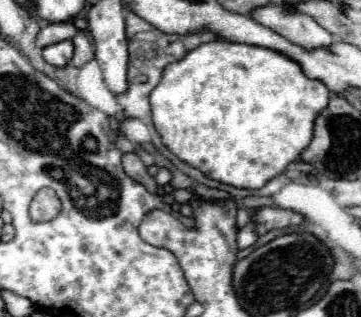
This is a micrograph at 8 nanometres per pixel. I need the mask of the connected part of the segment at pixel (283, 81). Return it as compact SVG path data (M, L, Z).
M213 40L213 42L207 42L207 44L201 44L199 48L191 50L185 54L183 60L177 60L173 64L169 64L165 70L163 70L163 78L161 82L157 84L157 88L151 92L149 100L151 100L151 112L153 112L153 124L157 128L157 132L161 134L161 140L163 144L183 162L191 164L193 168L201 170L205 176L213 178L213 180L219 180L223 184L229 184L229 186L235 186L235 188L249 188L249 190L257 190L257 188L263 188L271 178L279 176L287 164L299 160L301 152L309 146L309 142L313 140L313 128L315 128L315 120L317 116L327 108L329 104L329 88L321 82L321 80L311 80L303 74L301 66L291 60L289 56L277 52L277 50L271 50L271 48L261 48L261 46L249 46L249 44L241 44L241 42L229 42L229 40Z

